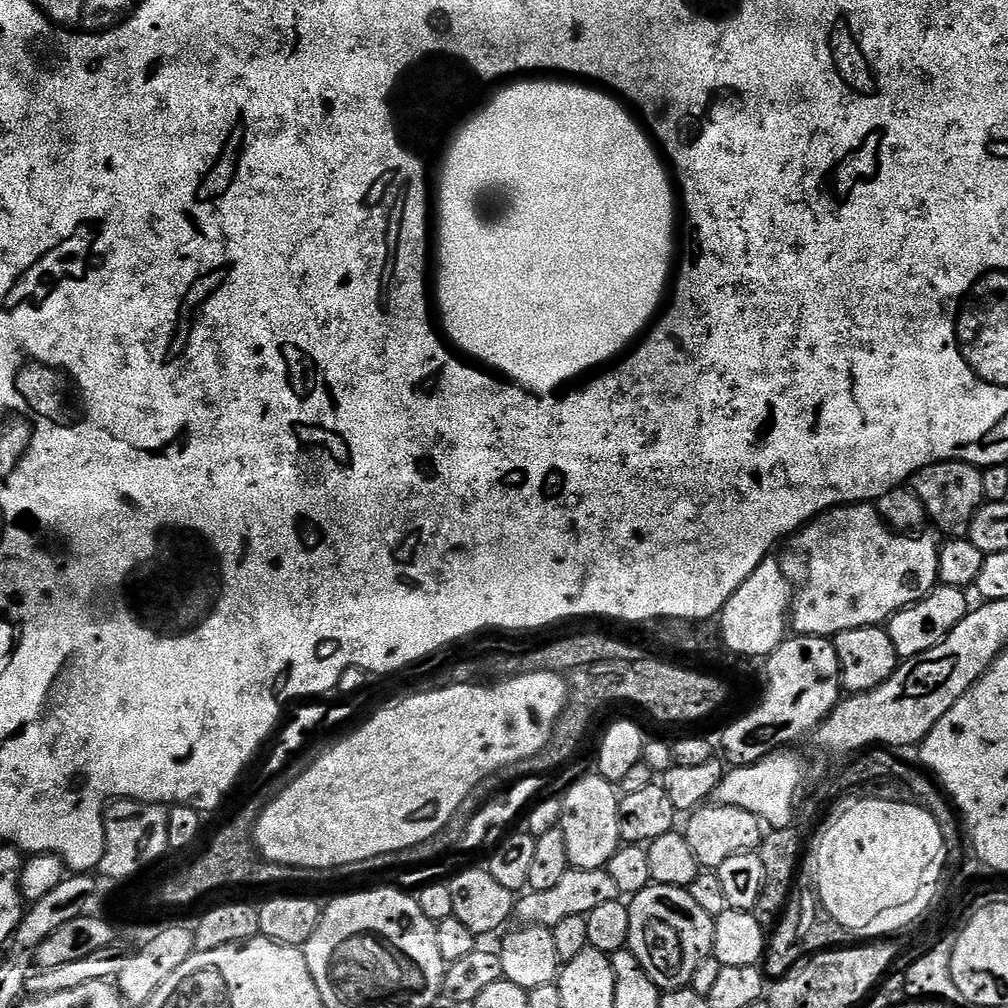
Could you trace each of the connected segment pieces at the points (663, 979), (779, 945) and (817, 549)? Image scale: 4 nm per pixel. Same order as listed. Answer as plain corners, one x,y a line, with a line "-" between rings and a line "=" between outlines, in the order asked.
649,884
646,890
631,897
628,909
628,948
638,958
638,962
642,962
642,970
650,974
652,981
661,990
689,987
694,970
698,970
698,966
702,966
702,962
712,955
716,925
714,917
695,904
686,888
665,884
=
797,887
788,897
788,907
784,915
776,921
766,940
762,971
765,977
779,978
785,976
795,964
809,959
818,952
839,949
853,943
854,934
846,930
822,907
815,891
811,887
=
872,502
833,508
811,521
795,537
797,550
808,556
808,569
804,572
804,585
801,588
799,585
790,609
791,631
798,636
834,638
842,630
884,626
891,616
898,614
898,610
908,608
922,597
929,596
940,579
938,558
942,537
935,530
924,531
915,534
893,531
882,519
877,505

